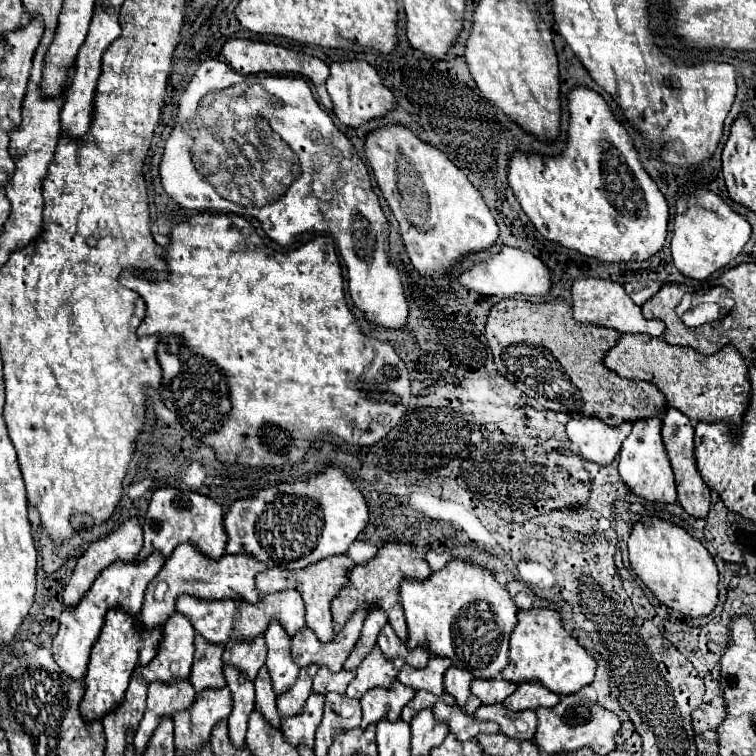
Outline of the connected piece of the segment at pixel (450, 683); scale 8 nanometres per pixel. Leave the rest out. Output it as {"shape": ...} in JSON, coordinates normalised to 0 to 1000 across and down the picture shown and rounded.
{"shape":[[[597,882],[589,890],[589,914],[597,917],[604,925],[604,933],[610,938],[615,938],[615,943],[628,943],[628,938],[636,933],[636,927],[631,927],[631,922],[626,922],[620,906],[626,901],[626,893],[615,885],[604,885]]]}

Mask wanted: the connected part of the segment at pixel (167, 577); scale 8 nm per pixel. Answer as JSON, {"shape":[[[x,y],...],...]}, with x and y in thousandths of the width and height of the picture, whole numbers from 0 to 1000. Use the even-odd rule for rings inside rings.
{"shape":[[[237,721],[226,737],[221,737],[216,753],[205,761],[200,774],[192,779],[187,821],[194,832],[216,827],[231,811],[231,795],[237,787],[250,784],[266,792],[324,792],[329,798],[343,795],[343,784],[337,779],[337,761],[353,753],[351,745],[329,737],[324,731],[316,734],[295,734],[287,742],[276,742],[276,737],[261,731],[253,721]]]}

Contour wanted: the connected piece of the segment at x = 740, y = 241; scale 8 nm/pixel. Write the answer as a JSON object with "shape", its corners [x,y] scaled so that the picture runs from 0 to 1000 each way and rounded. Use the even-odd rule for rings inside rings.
{"shape":[[[922,253],[917,263],[896,263],[893,303],[888,316],[888,337],[893,353],[911,369],[930,372],[940,361],[964,351],[991,319],[993,298],[985,287],[967,279],[967,274],[940,253]]]}

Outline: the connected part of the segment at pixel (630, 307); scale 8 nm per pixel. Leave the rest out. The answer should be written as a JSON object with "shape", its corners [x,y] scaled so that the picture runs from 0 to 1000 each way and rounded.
{"shape":[[[766,369],[758,374],[758,419],[766,427],[782,427],[782,430],[795,430],[795,433],[808,433],[816,435],[819,440],[853,440],[861,446],[877,446],[880,427],[864,422],[856,425],[848,414],[848,406],[843,406],[829,390],[824,377],[811,374],[811,372],[798,372],[798,369]]]}

